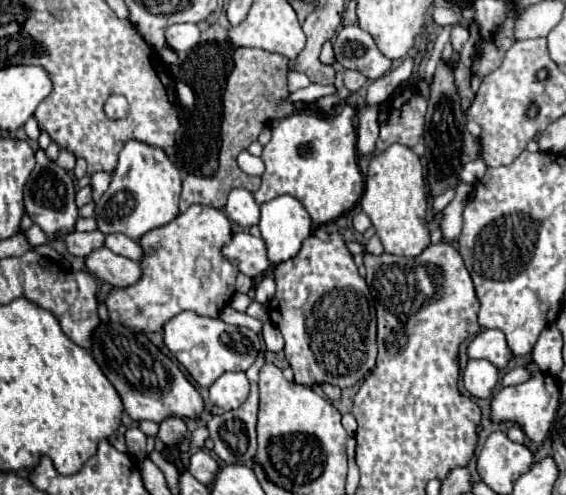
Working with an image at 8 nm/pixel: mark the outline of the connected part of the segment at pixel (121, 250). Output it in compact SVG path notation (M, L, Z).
M110 233L110 235L106 235L104 247L108 247L110 251L114 251L118 255L124 255L124 257L128 257L132 261L138 261L142 257L140 245L136 241L132 241L132 239L128 239L122 233Z

